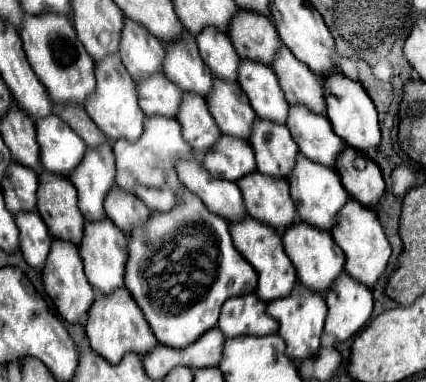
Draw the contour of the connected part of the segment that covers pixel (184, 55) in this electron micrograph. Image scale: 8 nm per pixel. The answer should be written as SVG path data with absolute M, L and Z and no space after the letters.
M196 38L188 44L164 44L164 74L184 92L206 96L212 88L212 72L198 54Z

